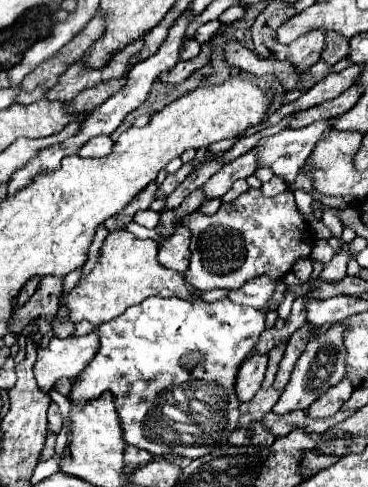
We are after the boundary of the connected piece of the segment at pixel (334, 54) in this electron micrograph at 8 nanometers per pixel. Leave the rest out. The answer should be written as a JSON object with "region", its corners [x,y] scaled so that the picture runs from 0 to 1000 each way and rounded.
{"region":[[[894,64],[883,72],[883,101],[872,109],[872,121],[894,133],[910,133],[916,125],[938,121],[943,113],[948,113],[948,84],[932,72]]]}

